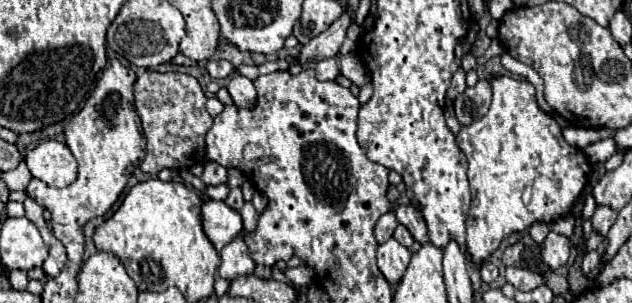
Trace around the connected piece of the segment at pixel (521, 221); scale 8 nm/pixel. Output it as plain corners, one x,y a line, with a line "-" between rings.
493,76
489,82
493,88
489,112
457,134
469,162
473,200
467,216
467,250
475,262
483,262
515,230
523,232
535,222
549,224
567,216
591,172
583,150
569,146
557,120
539,108
531,82
511,76

